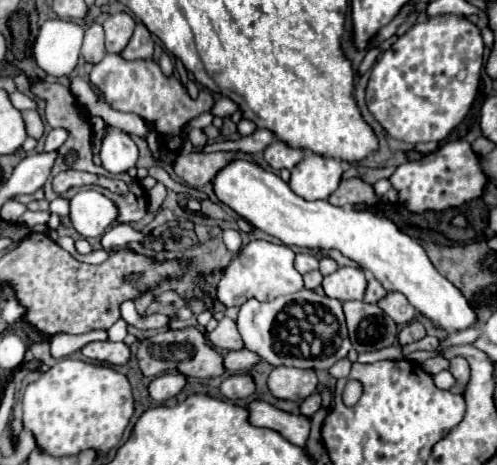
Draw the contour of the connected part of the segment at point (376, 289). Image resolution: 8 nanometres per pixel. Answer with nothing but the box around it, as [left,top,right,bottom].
[365,277,387,303]

